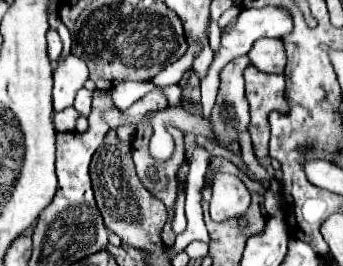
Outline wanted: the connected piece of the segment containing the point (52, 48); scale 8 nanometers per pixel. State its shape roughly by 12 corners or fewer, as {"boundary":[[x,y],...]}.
{"boundary":[[57,30],[47,32],[49,58],[55,62],[61,56],[61,38]]}

